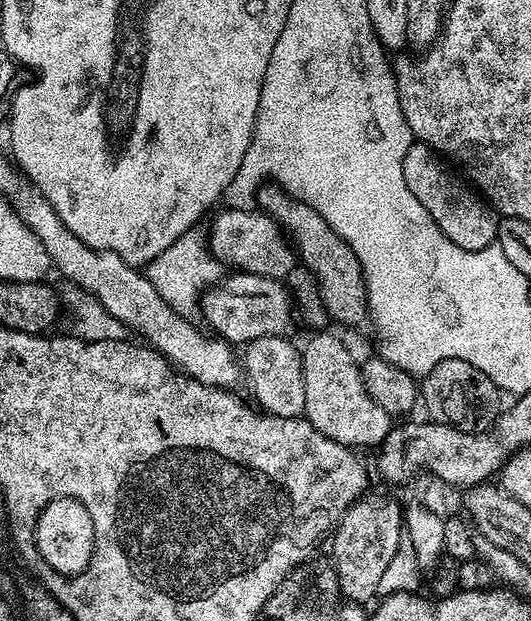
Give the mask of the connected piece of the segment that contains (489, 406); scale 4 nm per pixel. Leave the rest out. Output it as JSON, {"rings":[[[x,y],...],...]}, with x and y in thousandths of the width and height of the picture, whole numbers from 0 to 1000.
{"rings":[[[864,578],[829,581],[829,588],[815,591],[791,617],[791,643],[797,651],[802,647],[802,662],[810,667],[804,670],[815,680],[868,694],[911,694],[930,683],[930,673],[942,660],[938,641],[938,622],[919,607],[911,607],[904,594]]]}

